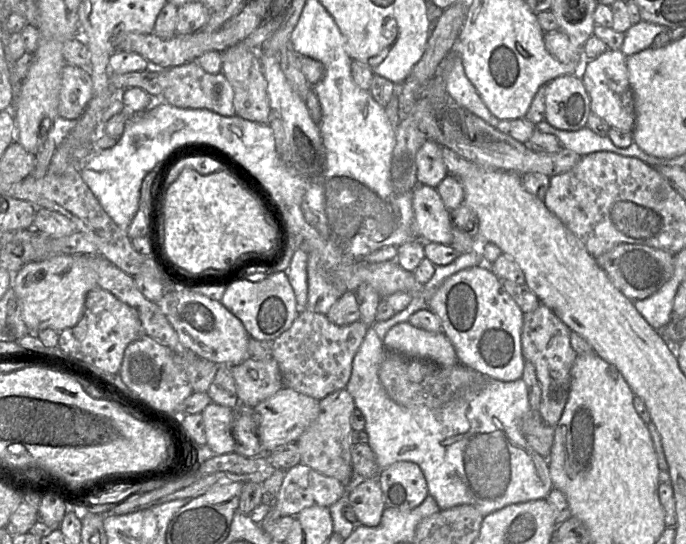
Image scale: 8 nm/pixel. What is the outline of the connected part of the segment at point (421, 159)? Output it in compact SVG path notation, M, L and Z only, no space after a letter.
M426 140L416 153L418 184L424 184L436 189L439 183L448 175L443 161L442 147L432 140Z

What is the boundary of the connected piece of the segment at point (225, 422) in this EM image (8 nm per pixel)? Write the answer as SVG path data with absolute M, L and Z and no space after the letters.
M211 402L201 414L209 453L222 455L234 452L232 409Z

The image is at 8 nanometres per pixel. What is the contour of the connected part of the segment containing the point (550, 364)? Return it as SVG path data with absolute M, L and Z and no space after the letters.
M540 304L534 311L524 313L522 354L536 369L541 386L539 415L550 427L555 427L562 416L570 392L571 368L578 356L571 346L570 334L571 329L544 304Z

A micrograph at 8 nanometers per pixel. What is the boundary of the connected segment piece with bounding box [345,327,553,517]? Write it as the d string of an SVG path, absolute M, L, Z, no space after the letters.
M370 327L353 358L351 375L345 387L355 407L365 417L364 430L368 435L368 445L381 470L399 461L414 462L421 468L427 481L428 493L440 510L469 504L483 517L511 504L545 499L548 496L553 489L548 460L531 448L521 432L524 417L533 412L523 378L512 382L485 378L480 389L465 389L438 409L426 406L405 407L387 395L379 380L379 367L385 351L382 340Z

